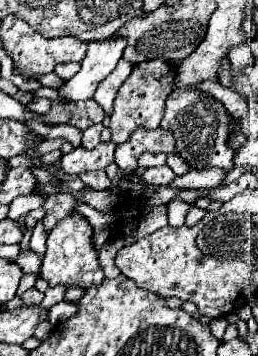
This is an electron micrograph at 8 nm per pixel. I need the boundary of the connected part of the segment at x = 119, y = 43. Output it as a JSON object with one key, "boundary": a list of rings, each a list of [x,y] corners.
{"boundary":[[[111,37],[87,43],[87,55],[81,61],[81,71],[59,89],[65,101],[91,99],[97,85],[115,69],[123,55],[127,41],[125,37]]]}

